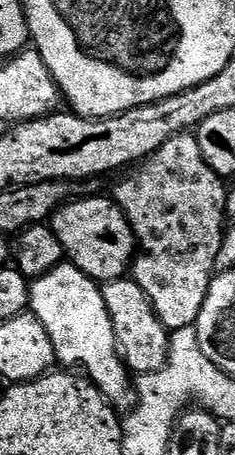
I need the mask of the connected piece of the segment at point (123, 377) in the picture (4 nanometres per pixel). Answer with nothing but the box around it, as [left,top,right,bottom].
[30,262,133,410]

